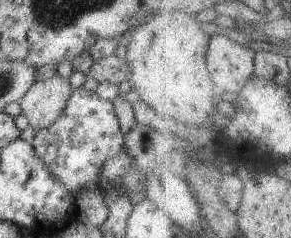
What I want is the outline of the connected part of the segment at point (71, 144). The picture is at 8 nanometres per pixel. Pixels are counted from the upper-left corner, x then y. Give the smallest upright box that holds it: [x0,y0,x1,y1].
[31,87,134,197]

